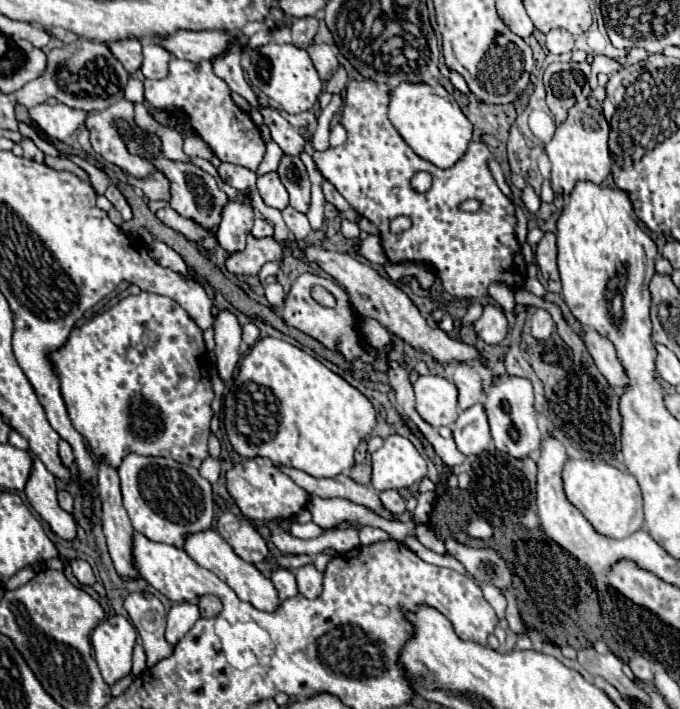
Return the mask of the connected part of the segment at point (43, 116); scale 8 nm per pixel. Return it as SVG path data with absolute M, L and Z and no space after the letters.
M37 104L29 108L29 116L35 122L35 126L41 128L49 138L63 142L83 124L87 114L63 104L55 104L55 106Z

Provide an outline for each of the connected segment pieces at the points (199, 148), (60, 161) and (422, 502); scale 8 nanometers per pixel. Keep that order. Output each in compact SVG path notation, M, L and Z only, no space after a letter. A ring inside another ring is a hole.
M189 136L185 138L185 146L183 146L187 156L201 156L205 160L209 160L213 156L213 152L209 150L209 146L199 138L199 136Z
M45 156L45 164L51 166L51 168L55 168L55 170L67 170L67 172L71 172L71 174L79 174L79 178L83 178L83 182L89 182L89 174L87 174L83 168L75 166L73 162L65 160L65 158L51 158L51 156Z
M427 492L427 494L419 494L417 500L419 500L419 504L417 504L417 508L413 510L413 518L415 518L415 520L421 520L421 522L427 522L435 496Z

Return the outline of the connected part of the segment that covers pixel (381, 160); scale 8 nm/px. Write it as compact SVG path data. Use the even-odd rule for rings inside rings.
M351 80L347 84L339 120L347 130L347 140L343 146L313 154L323 178L381 230L381 242L391 262L423 262L435 268L449 294L457 298L483 298L491 282L521 286L527 266L515 238L515 210L491 176L489 148L483 142L471 142L465 158L453 168L441 170L419 158L399 136L387 118L389 98L389 92L379 90L371 80ZM421 170L433 176L427 192L411 188L413 174ZM467 198L479 198L483 202L481 210L475 214L463 212L459 204ZM401 214L409 216L413 226L401 234L391 234L389 222Z

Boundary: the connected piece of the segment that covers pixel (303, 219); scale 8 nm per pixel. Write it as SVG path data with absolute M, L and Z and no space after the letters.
M287 206L287 208L283 210L283 220L285 220L287 228L293 232L295 240L303 240L303 238L307 238L307 236L313 232L311 226L309 226L307 216L301 214L301 212L297 212L297 210L291 208L291 206Z

